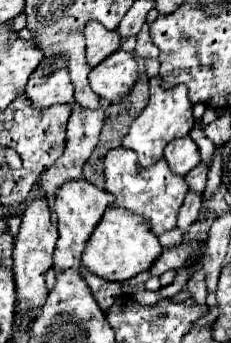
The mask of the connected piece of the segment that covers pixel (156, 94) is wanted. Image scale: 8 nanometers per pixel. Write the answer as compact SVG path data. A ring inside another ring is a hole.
M154 76L150 78L150 102L144 108L144 112L132 122L128 136L122 140L122 146L138 154L140 168L148 168L162 158L168 142L188 136L192 128L194 128L194 118L192 118L192 102L188 100L188 88L180 84L164 90L160 86L160 76Z

